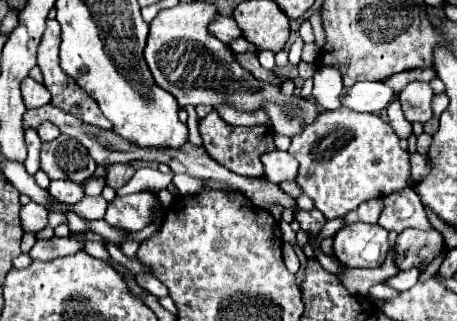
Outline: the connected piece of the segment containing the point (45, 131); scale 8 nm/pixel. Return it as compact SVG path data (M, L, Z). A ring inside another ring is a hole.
M42 122L42 126L38 126L38 136L40 136L40 140L42 142L46 142L46 140L52 140L52 138L58 138L60 136L60 130L58 130L58 126L54 126L52 122Z

